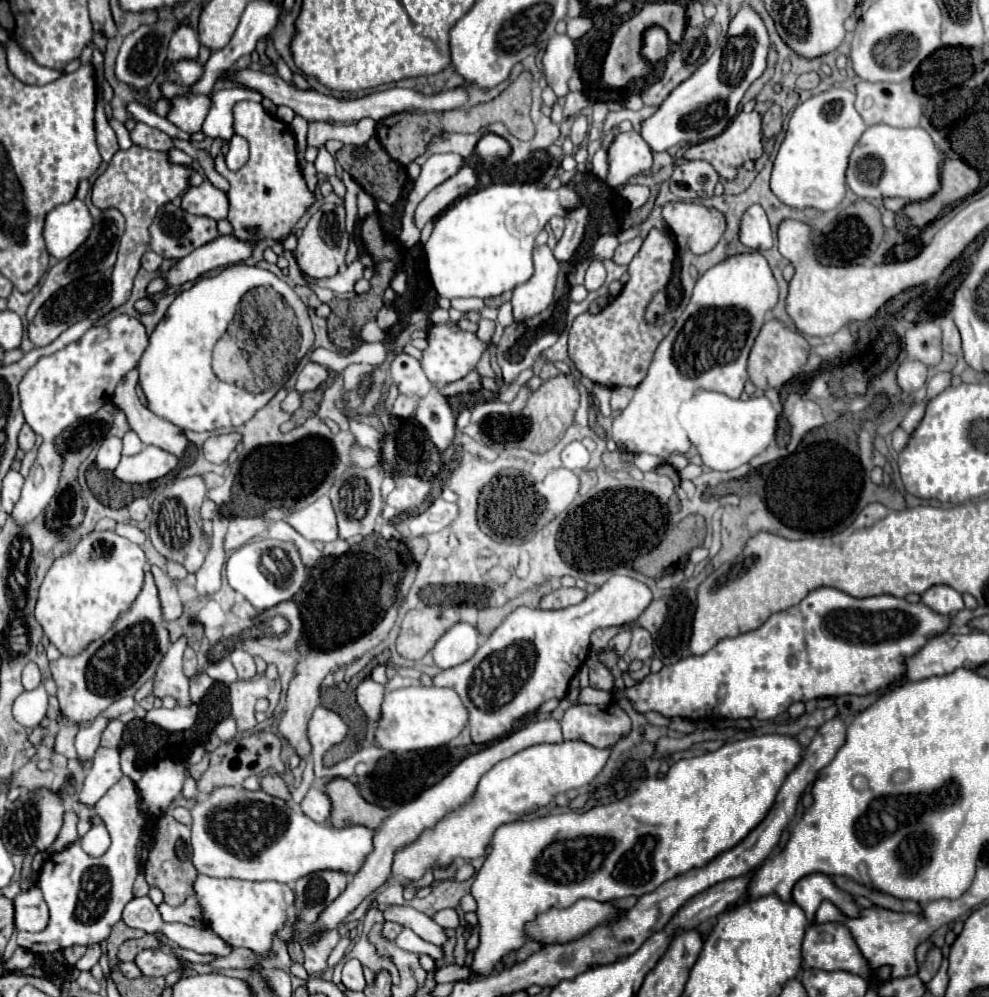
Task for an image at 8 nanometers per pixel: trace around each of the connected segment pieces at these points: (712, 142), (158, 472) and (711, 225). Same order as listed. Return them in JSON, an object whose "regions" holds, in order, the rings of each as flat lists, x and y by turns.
{"regions":[[[740,112,732,122,730,126,718,134,716,138,710,138,702,144,696,144,696,146,690,146,686,152,684,152,684,160,694,160,694,158,700,158,700,160,706,160,710,162,716,172,726,178,726,180,734,180,736,176,736,170,746,162,746,160,758,160,762,156,762,122,760,122,760,114,758,112]],[[146,446,136,456,122,456,120,464,114,470,114,476,128,484,144,484,158,480,172,472,178,464,178,458,158,446]],[[668,202,662,206,662,218,666,220,666,224,670,226,670,230,676,236,682,236,688,242,688,246,694,254,710,252,718,244,718,240,722,238,724,228,726,228,724,216,716,208,706,208,696,202]]]}

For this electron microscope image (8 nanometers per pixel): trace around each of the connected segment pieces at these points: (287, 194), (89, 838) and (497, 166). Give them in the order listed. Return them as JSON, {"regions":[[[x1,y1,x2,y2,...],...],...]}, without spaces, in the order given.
{"regions":[[[238,102,234,106,234,134,246,138,246,142,250,146,250,158,248,158,248,162,240,170,232,172,226,166,224,154,216,156,216,170,218,170,218,174,222,174,230,182,230,190,228,190,228,198,230,198,228,220,234,226,234,236,246,238,248,236,246,228,248,226,258,226,258,238,274,238,274,240,282,242,290,234,290,230,294,228,294,224,314,204,314,194,308,190,308,186,304,182,304,176,302,176,302,170,298,166,296,142,294,142,292,130,290,130,288,124,284,124,276,116,268,114,260,104]],[[88,830,82,838,80,838,80,846,88,856,102,856,108,846,110,846,110,834,108,830]],[[486,134,478,142,475,153,480,154,480,158,494,171,501,171,504,160,510,154,510,144,496,134]]]}

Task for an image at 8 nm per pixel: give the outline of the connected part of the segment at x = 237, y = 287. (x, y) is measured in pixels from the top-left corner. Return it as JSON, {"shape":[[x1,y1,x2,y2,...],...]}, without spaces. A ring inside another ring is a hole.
{"shape":[[234,264,224,268,218,276,200,278,190,290,184,290,176,296,176,300,166,310,166,316,150,334,150,344,142,354,140,386,146,394,146,406,156,416,170,420,184,430,208,432,216,428,236,428,248,422,270,402,270,398,276,394,274,390,250,396,250,392,234,384,220,382,210,368,212,348,234,318,236,304,250,288,258,286,272,286,294,308,294,314,298,316,298,332,302,332,302,340,298,340,298,360,312,348,315,336,308,308,298,298,298,294,272,272,256,266]]}

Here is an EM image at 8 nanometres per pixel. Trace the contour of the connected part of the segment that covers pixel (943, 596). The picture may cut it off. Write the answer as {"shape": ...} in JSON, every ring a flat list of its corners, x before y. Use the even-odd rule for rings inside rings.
{"shape":[[938,584,928,588,922,594,922,602,926,606,930,606,932,610,936,610,938,614,956,614,960,610,964,610,964,602,962,602,962,594,956,592,950,586]]}

